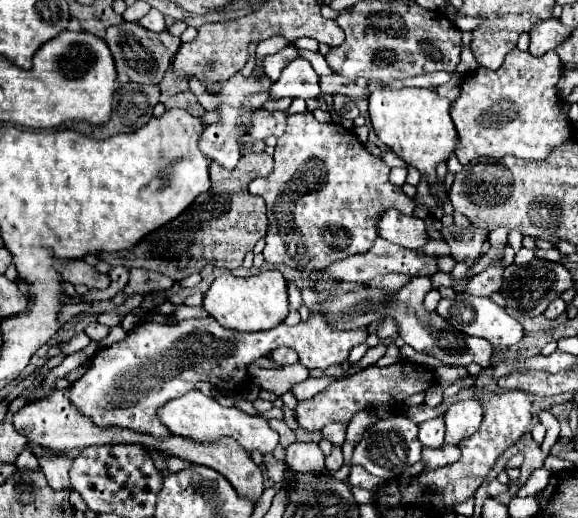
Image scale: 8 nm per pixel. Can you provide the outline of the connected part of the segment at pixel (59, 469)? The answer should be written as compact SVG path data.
M33 445L33 449L37 451L37 459L43 467L43 473L51 485L53 491L61 491L61 489L69 489L69 469L71 469L71 459L67 457L61 457L61 459L45 459L41 455L41 447Z

